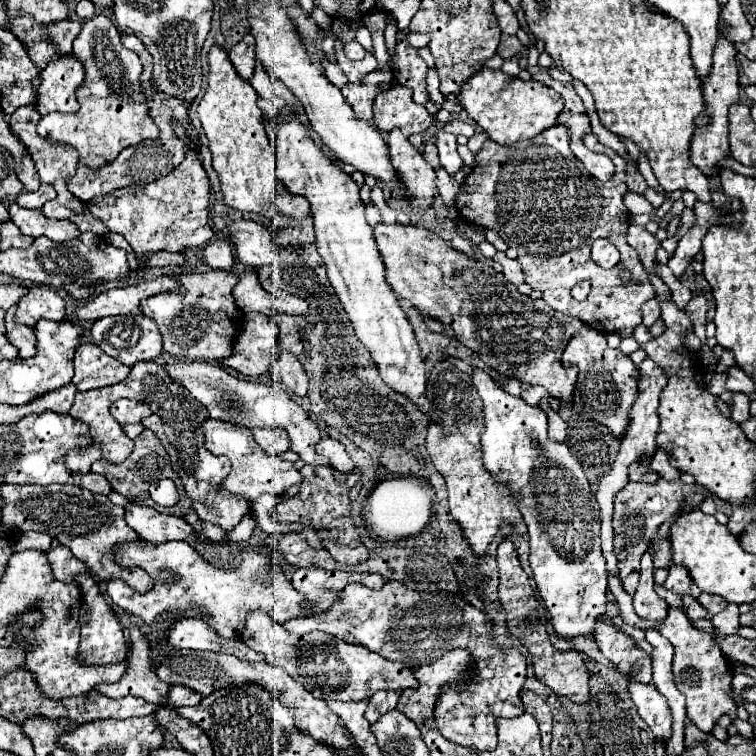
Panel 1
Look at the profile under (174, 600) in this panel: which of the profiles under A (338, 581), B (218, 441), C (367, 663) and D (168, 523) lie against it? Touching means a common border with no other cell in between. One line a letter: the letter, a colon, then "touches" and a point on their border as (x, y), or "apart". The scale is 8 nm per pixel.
A: touches (301, 594)
B: apart
C: touches (262, 611)
D: touches (162, 542)

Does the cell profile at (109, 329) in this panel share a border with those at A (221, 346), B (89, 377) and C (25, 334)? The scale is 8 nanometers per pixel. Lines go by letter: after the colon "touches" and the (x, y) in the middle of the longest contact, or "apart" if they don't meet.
A: touches (157, 326)
B: touches (110, 355)
C: apart

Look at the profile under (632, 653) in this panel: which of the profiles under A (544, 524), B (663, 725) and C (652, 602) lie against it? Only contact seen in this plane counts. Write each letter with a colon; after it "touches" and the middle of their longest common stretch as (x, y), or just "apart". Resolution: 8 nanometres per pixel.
A: touches (597, 624)
B: touches (640, 682)
C: apart

